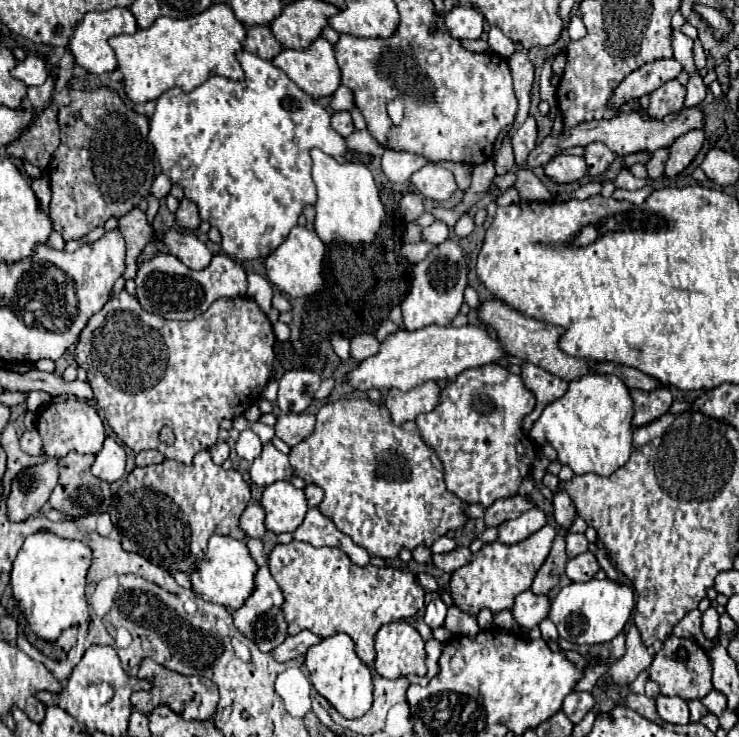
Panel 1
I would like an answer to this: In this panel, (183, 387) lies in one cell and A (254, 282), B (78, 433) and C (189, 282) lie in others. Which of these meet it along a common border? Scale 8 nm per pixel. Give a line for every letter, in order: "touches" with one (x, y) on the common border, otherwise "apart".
A: touches (260, 308)
B: touches (98, 409)
C: touches (190, 318)

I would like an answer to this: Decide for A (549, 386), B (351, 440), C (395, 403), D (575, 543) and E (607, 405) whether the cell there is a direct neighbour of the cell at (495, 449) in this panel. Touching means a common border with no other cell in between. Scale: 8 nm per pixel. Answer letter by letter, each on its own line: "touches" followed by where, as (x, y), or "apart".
A: touches (533, 407)
B: touches (441, 464)
C: touches (433, 407)
D: apart
E: touches (532, 439)

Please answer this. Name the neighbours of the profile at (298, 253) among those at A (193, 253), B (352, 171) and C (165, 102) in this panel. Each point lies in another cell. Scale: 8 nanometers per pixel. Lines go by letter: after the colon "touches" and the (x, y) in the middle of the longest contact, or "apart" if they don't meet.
A: apart
B: touches (320, 238)
C: touches (281, 241)

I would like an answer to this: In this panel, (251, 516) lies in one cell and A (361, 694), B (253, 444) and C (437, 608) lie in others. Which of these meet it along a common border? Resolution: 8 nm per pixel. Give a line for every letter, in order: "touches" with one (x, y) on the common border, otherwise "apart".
A: apart
B: apart
C: apart

